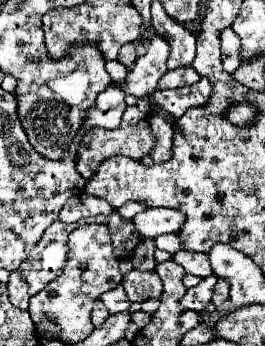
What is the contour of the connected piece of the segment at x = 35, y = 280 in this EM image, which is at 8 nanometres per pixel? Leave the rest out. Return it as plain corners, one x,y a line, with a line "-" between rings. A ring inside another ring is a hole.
55,221
47,227
41,241
31,249
27,261
19,267
19,273
29,285
29,295
39,293
49,281
53,281
65,267
67,261
67,237
69,231
77,229
83,221
61,223

